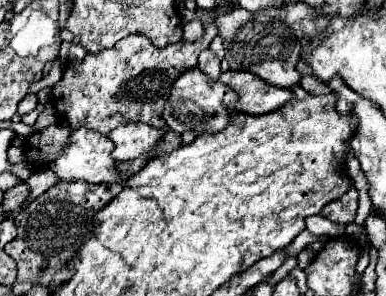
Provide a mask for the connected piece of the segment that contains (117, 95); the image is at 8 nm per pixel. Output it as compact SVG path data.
M211 20L205 24L205 36L193 44L181 40L179 44L155 48L153 42L141 34L127 36L109 50L85 54L83 60L73 60L71 64L67 64L61 80L53 86L53 104L63 114L63 118L67 120L67 124L73 130L89 128L89 130L95 130L95 132L107 136L117 126L129 124L129 122L145 122L155 128L163 128L165 122L161 118L161 112L163 112L167 94L171 92L171 86L175 84L175 78L179 78L179 70L189 70L191 66L197 66L199 54L209 48L209 44L215 36L217 36L217 28Z

